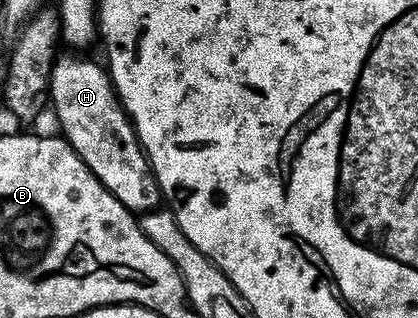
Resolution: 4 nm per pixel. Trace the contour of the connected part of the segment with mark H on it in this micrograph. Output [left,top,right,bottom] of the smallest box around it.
[49,55,161,216]

